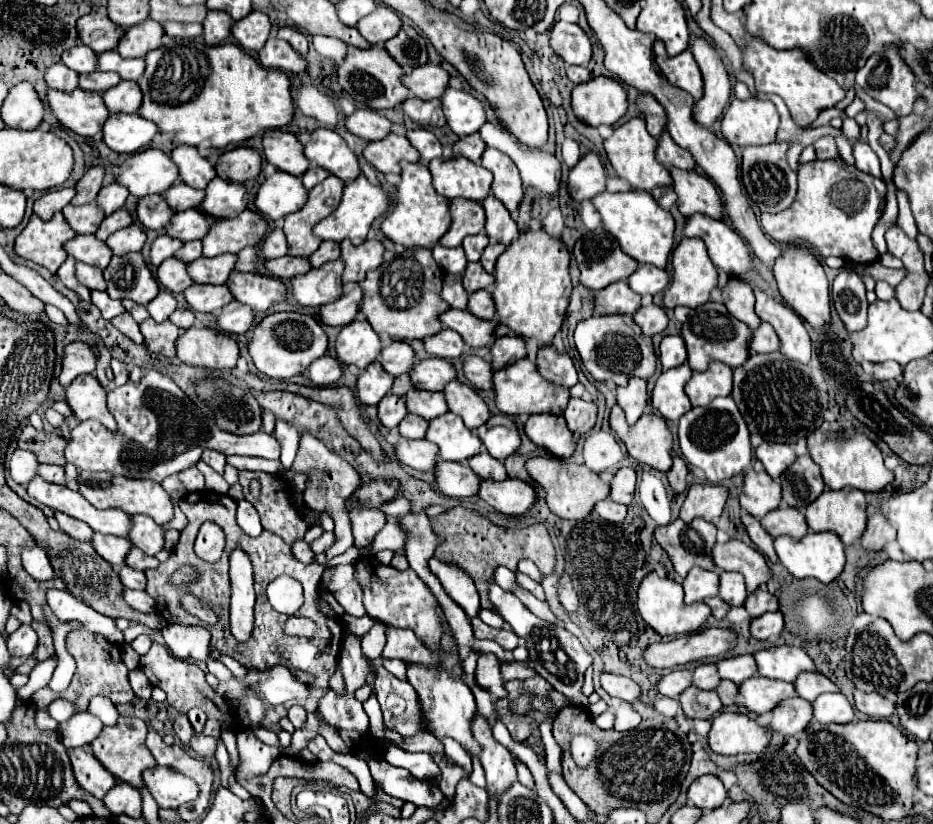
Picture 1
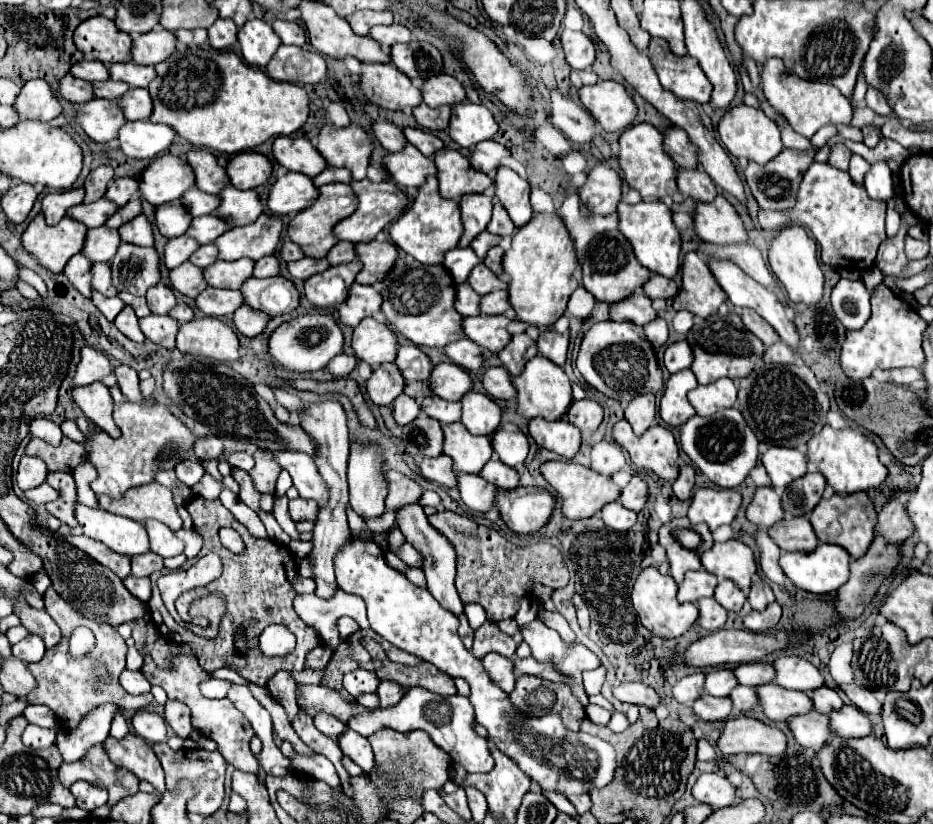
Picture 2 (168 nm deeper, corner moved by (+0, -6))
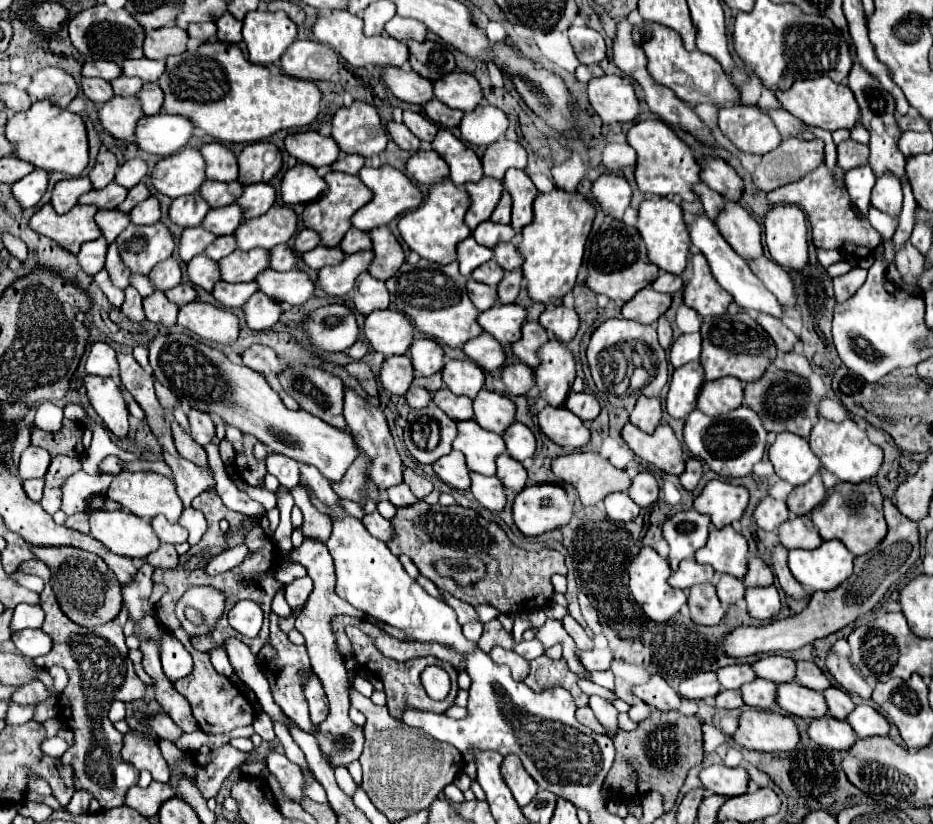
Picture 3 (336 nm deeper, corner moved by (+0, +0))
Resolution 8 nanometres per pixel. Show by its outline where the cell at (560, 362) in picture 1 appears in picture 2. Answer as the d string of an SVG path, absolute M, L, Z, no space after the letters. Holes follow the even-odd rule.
M546 328L544 332L540 332L540 338L538 338L538 352L546 358L550 358L554 364L562 364L564 366L564 360L566 360L566 354L568 354L568 344L570 344L570 336L568 332L560 334L552 328Z

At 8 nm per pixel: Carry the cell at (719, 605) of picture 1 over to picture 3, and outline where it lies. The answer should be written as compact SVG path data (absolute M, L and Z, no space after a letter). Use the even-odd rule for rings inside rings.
M712 584L692 586L688 594L688 608L690 608L690 618L696 624L704 624L704 626L714 626L724 616L722 604L716 598L716 590Z

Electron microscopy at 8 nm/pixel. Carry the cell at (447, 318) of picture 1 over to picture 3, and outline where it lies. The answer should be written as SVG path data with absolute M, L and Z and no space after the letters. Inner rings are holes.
M506 304L506 306L492 306L492 310L480 312L478 324L500 344L512 344L522 336L520 326L524 318L526 318L526 310L522 306Z

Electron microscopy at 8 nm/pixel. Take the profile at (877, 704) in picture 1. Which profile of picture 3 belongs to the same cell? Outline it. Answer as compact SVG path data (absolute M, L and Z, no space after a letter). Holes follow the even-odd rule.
M830 652L828 660L826 660L828 672L836 678L836 682L848 692L848 694L856 694L864 700L870 700L872 696L872 688L864 682L862 676L858 676L852 668L852 664L848 660L840 660L834 656L834 652Z

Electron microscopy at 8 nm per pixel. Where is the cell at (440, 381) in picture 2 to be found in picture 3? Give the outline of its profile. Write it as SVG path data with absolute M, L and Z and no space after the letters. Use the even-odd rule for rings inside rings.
M446 360L442 368L444 386L454 394L464 394L474 398L484 386L484 372L478 364L470 360Z

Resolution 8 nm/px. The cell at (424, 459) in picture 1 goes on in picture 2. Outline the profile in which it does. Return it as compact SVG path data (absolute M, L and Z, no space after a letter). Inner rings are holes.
M442 454L438 458L424 458L420 462L422 476L430 482L436 482L446 488L456 488L456 472L452 468L452 458Z

